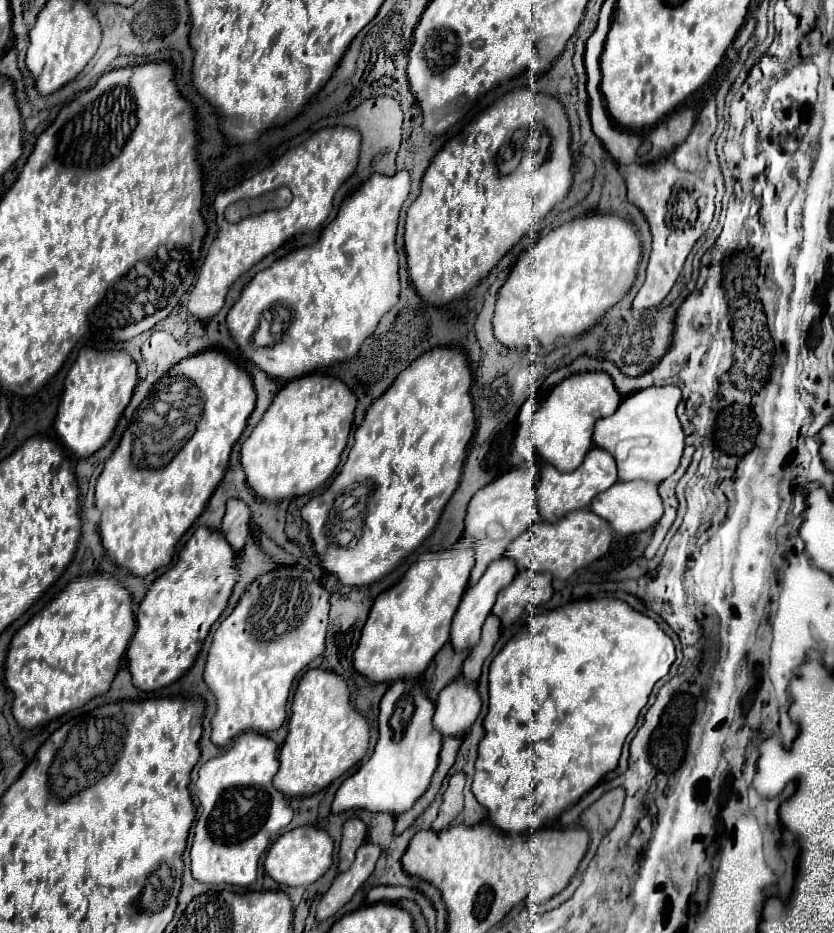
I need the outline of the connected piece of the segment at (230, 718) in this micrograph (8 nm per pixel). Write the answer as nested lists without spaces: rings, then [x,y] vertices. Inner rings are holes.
[[[278,567],[258,577],[240,597],[236,609],[220,623],[214,633],[212,647],[204,669],[204,683],[214,693],[218,709],[212,719],[212,743],[218,747],[228,745],[238,733],[256,731],[270,733],[286,721],[286,703],[294,677],[318,655],[324,653],[328,633],[330,593],[316,583],[310,571],[300,567]]]

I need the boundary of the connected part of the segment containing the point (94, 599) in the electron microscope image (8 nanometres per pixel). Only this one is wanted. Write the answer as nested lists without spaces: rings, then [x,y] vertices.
[[[92,573],[70,581],[66,591],[28,621],[10,643],[4,677],[14,693],[12,715],[18,725],[34,729],[104,695],[134,631],[132,599],[116,577]]]

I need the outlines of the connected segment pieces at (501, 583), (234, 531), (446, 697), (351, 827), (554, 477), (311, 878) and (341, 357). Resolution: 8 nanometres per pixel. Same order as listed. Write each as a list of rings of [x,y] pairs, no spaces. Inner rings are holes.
[[[502,557],[494,563],[488,565],[486,573],[480,577],[480,581],[476,585],[470,585],[460,601],[460,607],[452,619],[452,633],[450,633],[450,643],[454,645],[454,649],[472,649],[478,641],[480,641],[480,629],[494,605],[494,599],[498,595],[500,589],[508,587],[512,583],[512,579],[516,577],[518,573],[518,565],[514,559],[508,559],[508,557]]]
[[[228,499],[226,503],[226,515],[222,521],[222,533],[226,535],[228,543],[240,551],[246,543],[246,537],[250,535],[250,509],[242,499]]]
[[[458,677],[438,695],[434,727],[440,735],[464,735],[480,713],[480,695],[474,683]]]
[[[350,817],[344,823],[344,833],[342,833],[342,843],[340,843],[340,871],[346,871],[352,861],[356,849],[366,841],[366,825],[358,817]]]
[[[592,447],[592,449],[588,451],[588,455],[584,457],[582,465],[580,465],[576,471],[572,471],[572,473],[562,473],[562,471],[558,471],[556,467],[546,465],[546,467],[542,469],[540,485],[536,487],[540,515],[542,515],[542,519],[546,519],[546,521],[550,521],[550,523],[556,523],[556,521],[560,521],[568,511],[588,507],[590,501],[592,501],[598,493],[610,489],[616,481],[618,481],[618,477],[616,477],[616,463],[614,463],[612,455],[610,455],[606,449],[600,449],[600,447]]]
[[[306,825],[292,829],[284,835],[280,835],[274,845],[270,847],[264,869],[266,873],[280,885],[290,885],[290,887],[300,887],[300,885],[312,885],[316,879],[320,879],[332,865],[332,851],[334,851],[334,841],[328,835],[328,831],[316,827],[316,825]]]
[[[398,171],[392,177],[372,175],[352,195],[344,197],[334,221],[330,221],[316,243],[292,251],[254,275],[240,299],[230,309],[226,323],[246,359],[276,379],[298,379],[338,361],[348,361],[362,343],[374,335],[382,315],[398,301],[398,253],[394,245],[402,203],[410,193],[410,173]]]

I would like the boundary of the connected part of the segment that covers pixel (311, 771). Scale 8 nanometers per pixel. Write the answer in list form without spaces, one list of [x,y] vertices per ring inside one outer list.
[[[324,669],[306,671],[294,693],[288,737],[280,749],[280,769],[274,779],[276,789],[286,797],[306,797],[322,791],[366,755],[368,741],[368,723],[350,703],[348,681]]]

